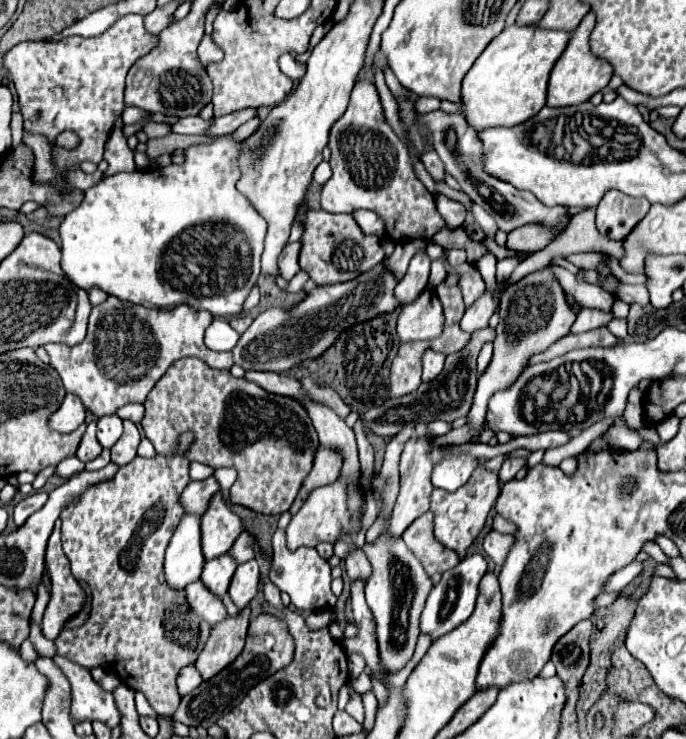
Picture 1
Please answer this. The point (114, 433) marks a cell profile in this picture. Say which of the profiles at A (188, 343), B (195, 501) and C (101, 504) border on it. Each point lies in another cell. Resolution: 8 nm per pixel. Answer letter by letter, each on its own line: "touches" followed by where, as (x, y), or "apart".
A: touches (106, 414)
B: apart
C: apart

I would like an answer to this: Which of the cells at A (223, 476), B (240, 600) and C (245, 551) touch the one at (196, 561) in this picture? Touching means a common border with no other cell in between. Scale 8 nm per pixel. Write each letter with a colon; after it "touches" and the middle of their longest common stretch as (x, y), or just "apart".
A: apart
B: apart
C: apart

